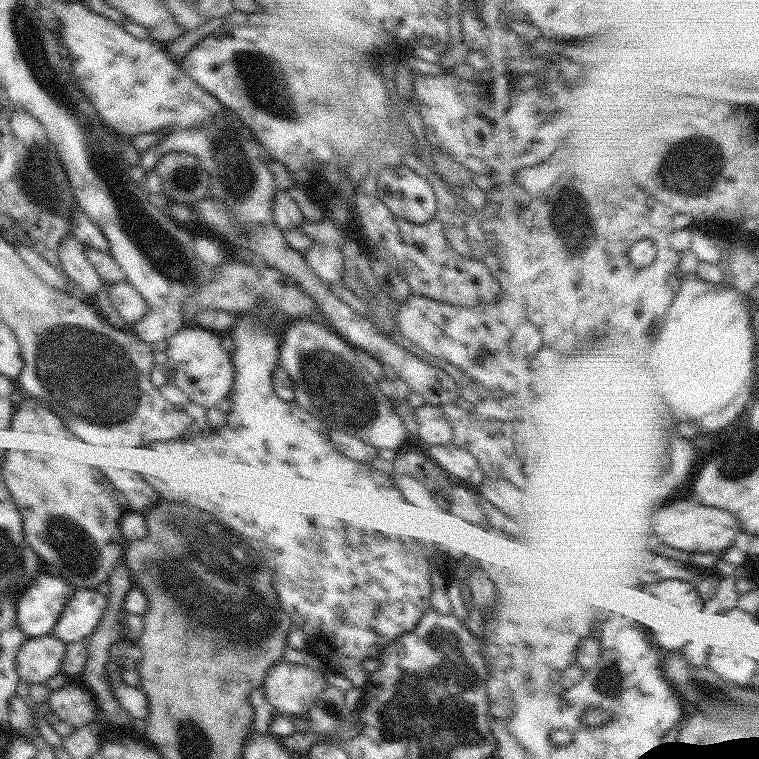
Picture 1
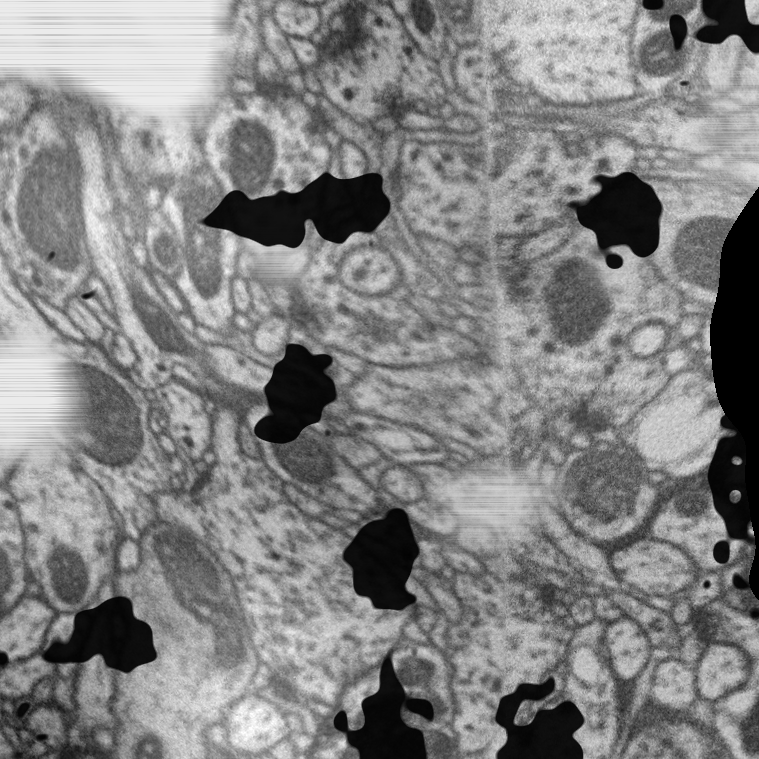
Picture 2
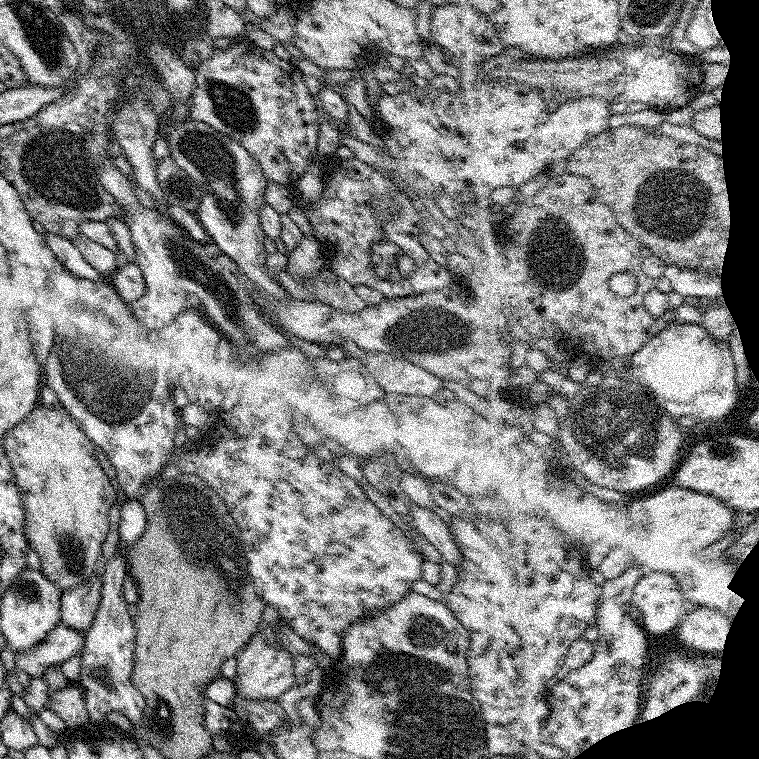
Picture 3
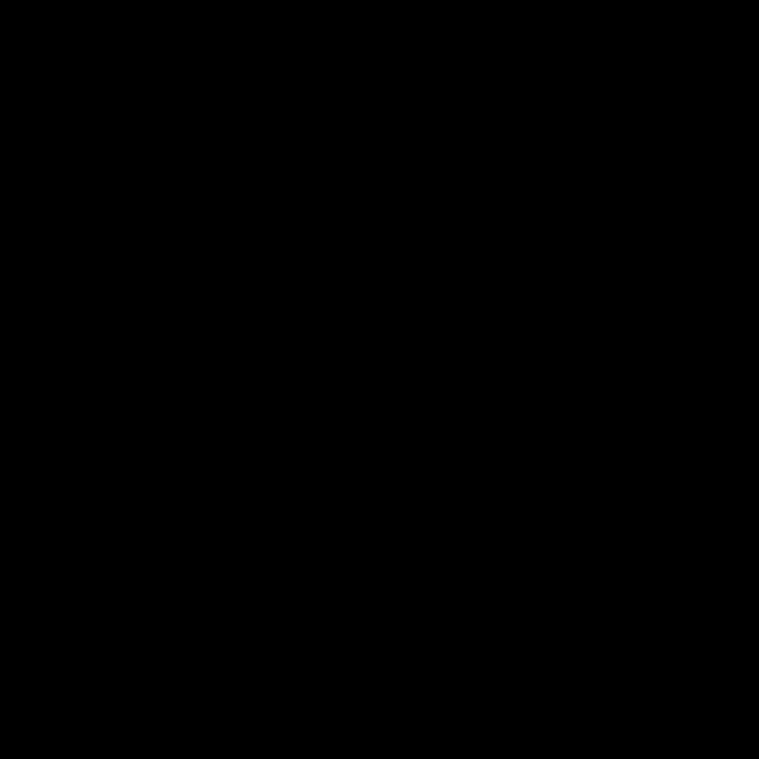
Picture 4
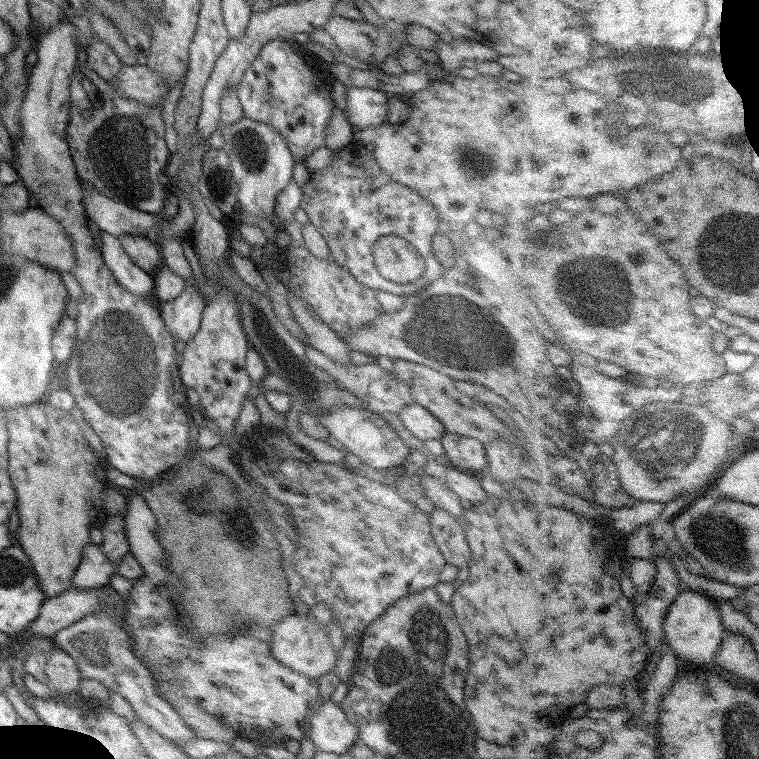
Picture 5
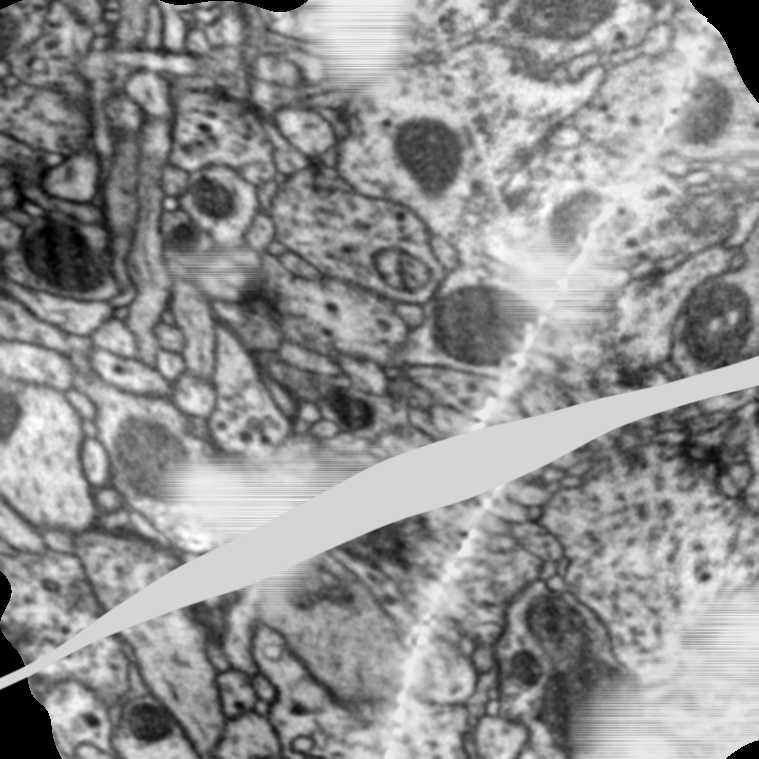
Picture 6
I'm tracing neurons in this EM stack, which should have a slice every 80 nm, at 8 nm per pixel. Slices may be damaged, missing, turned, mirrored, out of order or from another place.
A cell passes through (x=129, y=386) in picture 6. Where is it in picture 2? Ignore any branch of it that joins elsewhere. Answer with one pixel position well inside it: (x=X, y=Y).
(x=58, y=319)

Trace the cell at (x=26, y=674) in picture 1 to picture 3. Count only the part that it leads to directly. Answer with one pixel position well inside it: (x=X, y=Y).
(x=63, y=644)

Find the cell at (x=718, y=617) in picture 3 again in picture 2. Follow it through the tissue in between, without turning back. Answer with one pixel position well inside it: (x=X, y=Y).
(x=676, y=682)

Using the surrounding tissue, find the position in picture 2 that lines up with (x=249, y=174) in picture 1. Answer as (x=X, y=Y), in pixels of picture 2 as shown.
(x=214, y=263)

